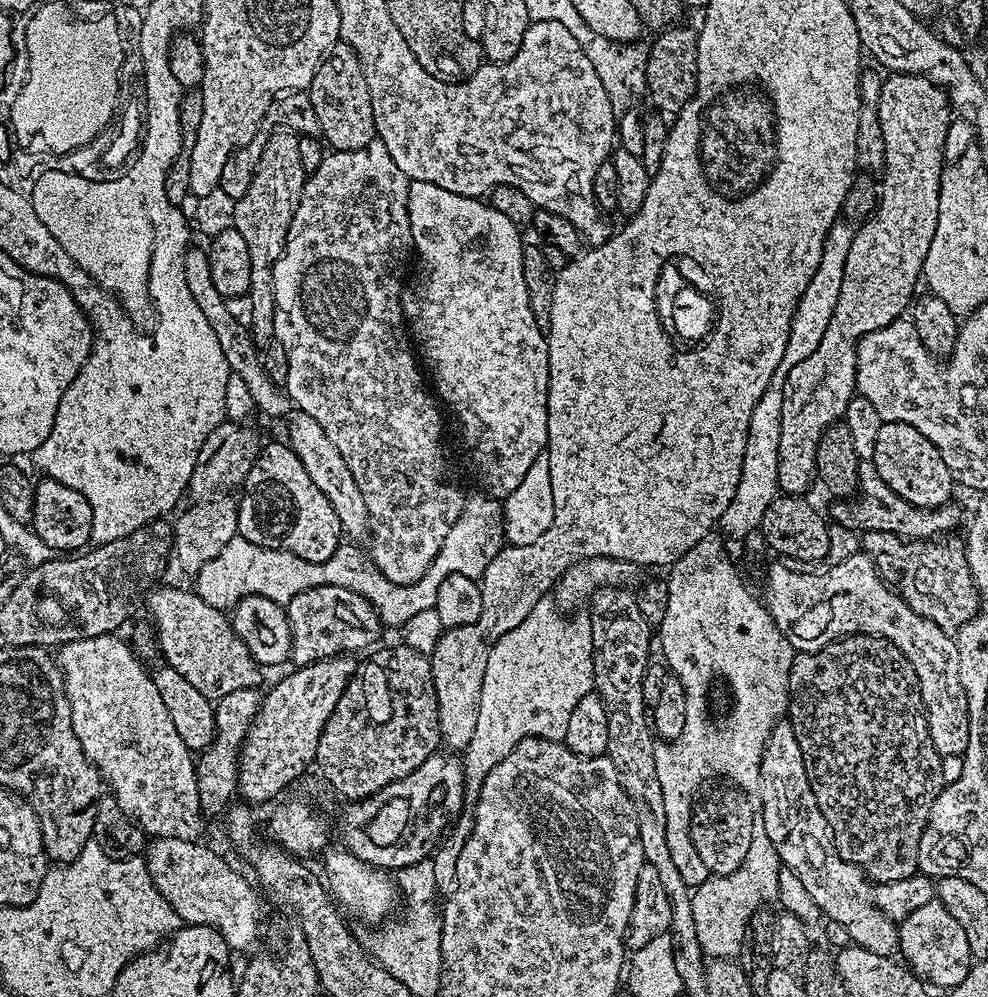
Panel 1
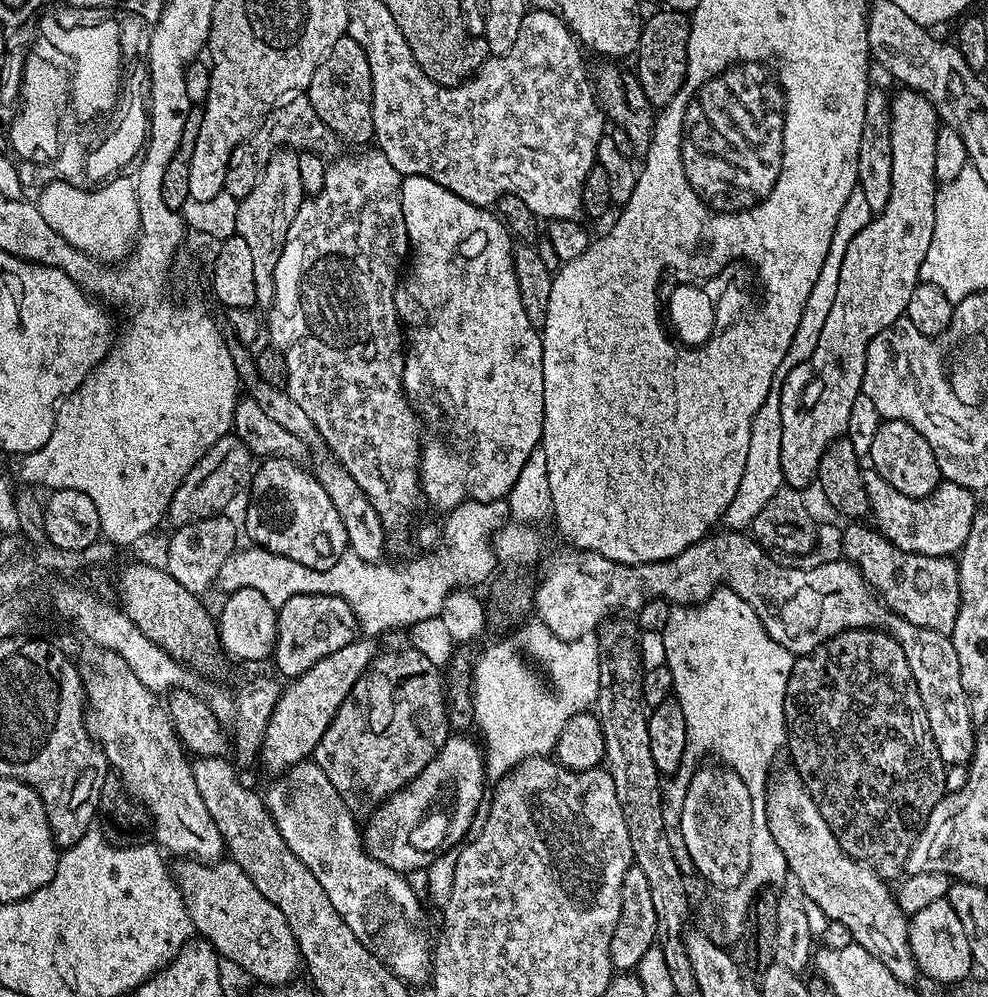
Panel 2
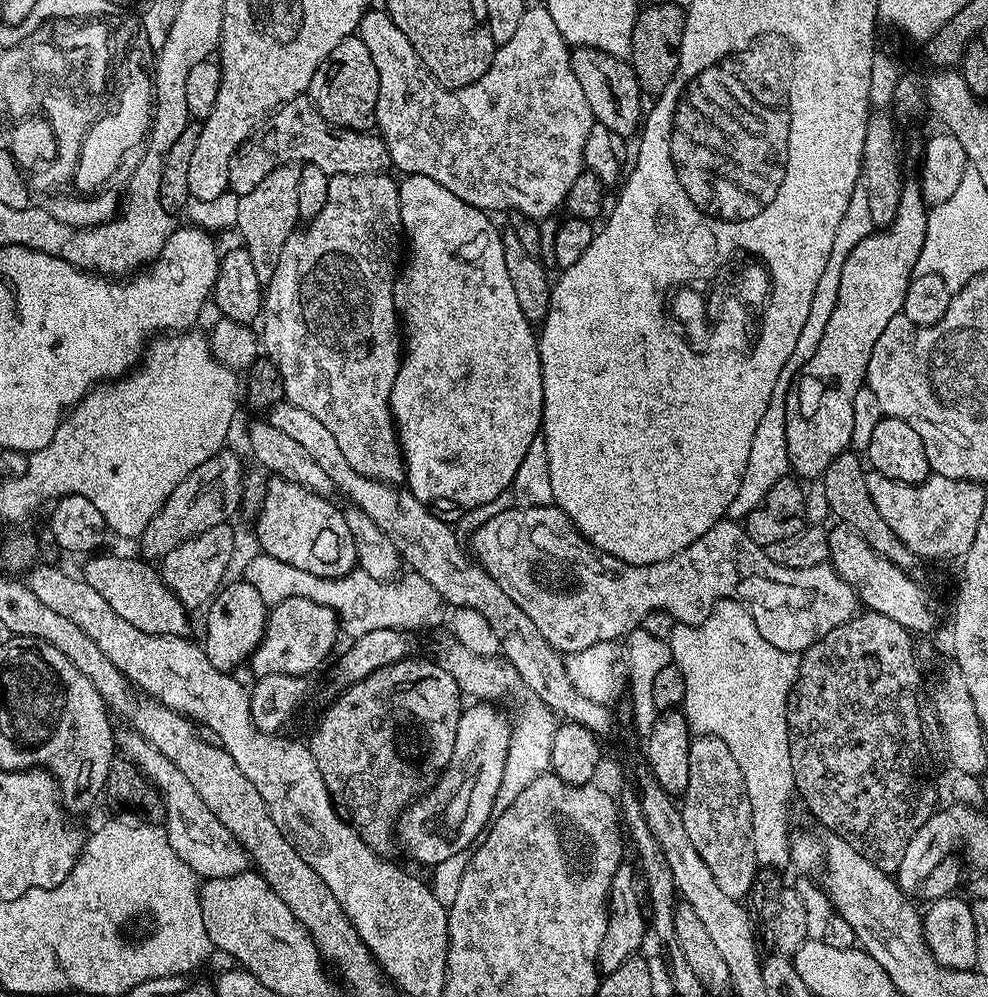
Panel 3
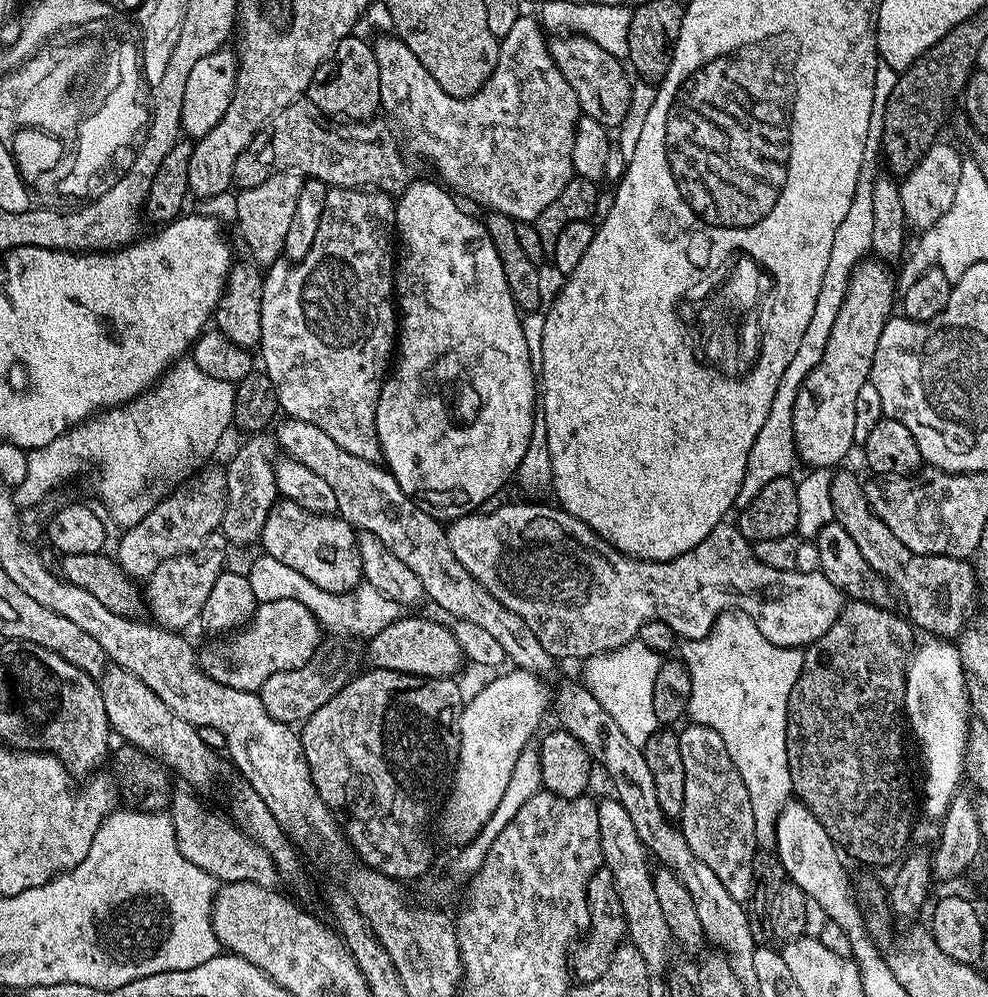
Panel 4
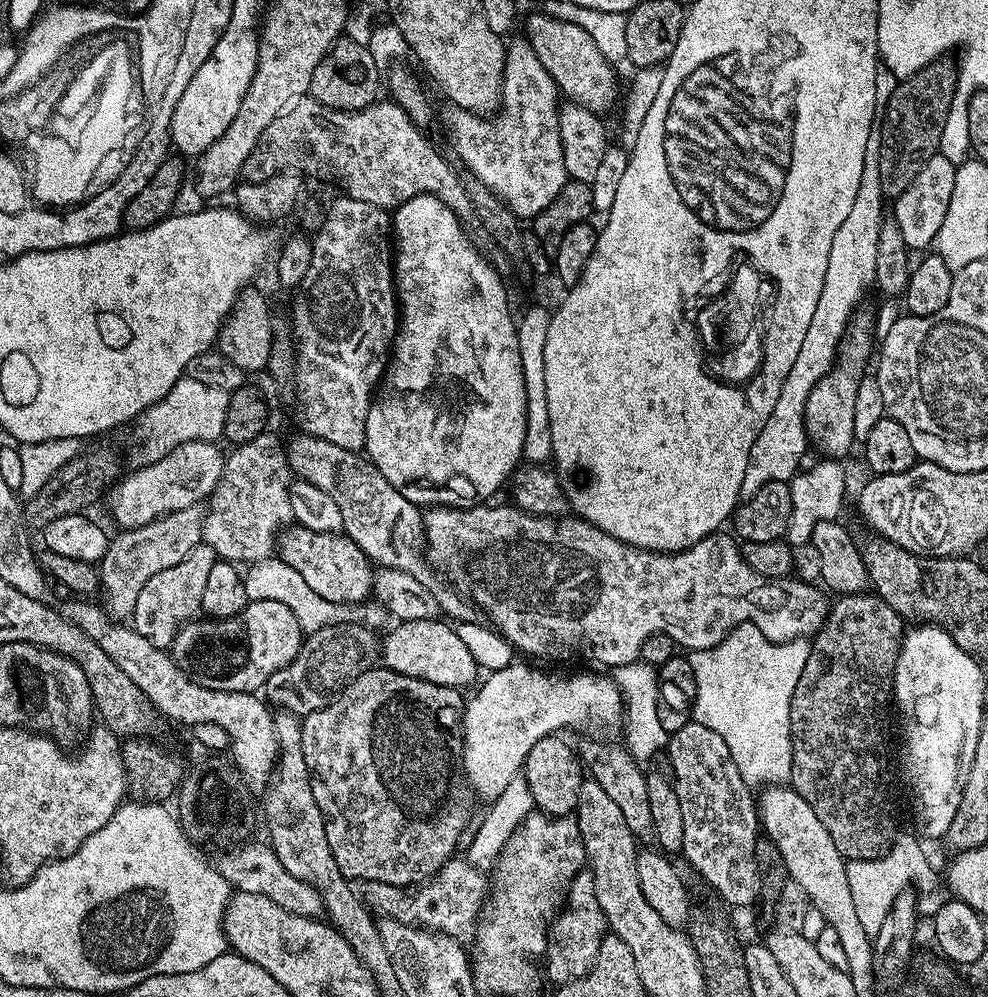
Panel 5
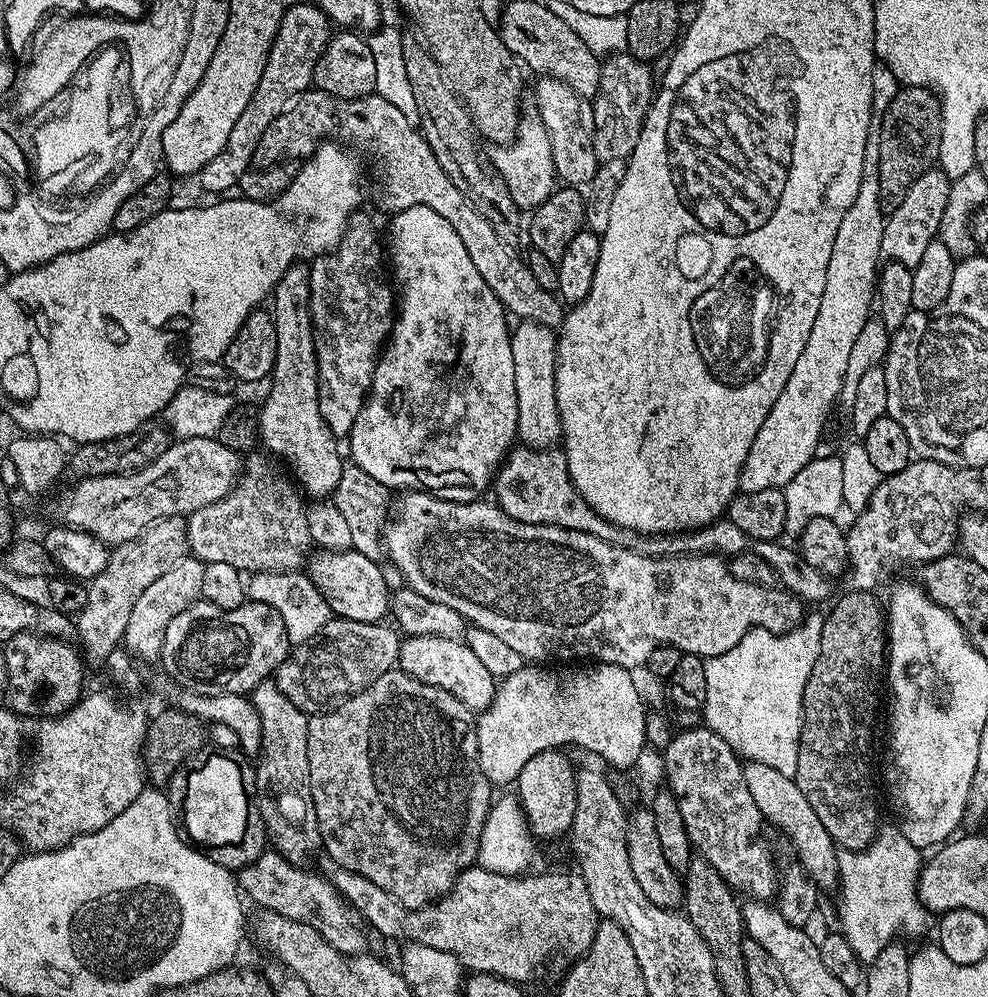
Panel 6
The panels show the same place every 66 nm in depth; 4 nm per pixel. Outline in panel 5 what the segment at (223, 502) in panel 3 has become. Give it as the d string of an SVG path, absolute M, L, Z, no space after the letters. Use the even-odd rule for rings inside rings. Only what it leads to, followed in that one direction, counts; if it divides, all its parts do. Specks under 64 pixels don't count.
M199 507L171 512L169 516L161 516L159 520L146 526L138 526L121 531L121 536L111 537L104 559L100 564L102 607L109 617L131 617L134 606L138 602L138 594L154 574L162 574L162 570L170 570L170 566L178 566L182 558L186 558L196 548L201 547L204 538L204 516Z

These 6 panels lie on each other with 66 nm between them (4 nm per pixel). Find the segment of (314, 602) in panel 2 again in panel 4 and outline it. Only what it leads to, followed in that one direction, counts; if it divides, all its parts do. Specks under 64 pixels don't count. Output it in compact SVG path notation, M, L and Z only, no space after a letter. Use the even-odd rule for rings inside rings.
M260 602L256 605L256 613L243 628L223 638L212 638L204 649L199 649L200 669L214 678L214 682L222 682L222 686L259 693L262 682L266 682L270 674L294 670L305 664L316 652L321 639L321 624L302 602Z

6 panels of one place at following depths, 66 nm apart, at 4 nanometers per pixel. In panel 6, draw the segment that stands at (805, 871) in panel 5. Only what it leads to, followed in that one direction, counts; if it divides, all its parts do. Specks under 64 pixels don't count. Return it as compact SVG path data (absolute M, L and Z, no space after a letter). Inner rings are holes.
M747 761L743 765L743 777L747 790L758 806L761 817L775 825L791 839L793 851L799 864L819 889L835 889L838 883L838 848L830 838L826 826L819 821L818 814L810 806L802 790L799 790L793 777L784 775L765 763Z

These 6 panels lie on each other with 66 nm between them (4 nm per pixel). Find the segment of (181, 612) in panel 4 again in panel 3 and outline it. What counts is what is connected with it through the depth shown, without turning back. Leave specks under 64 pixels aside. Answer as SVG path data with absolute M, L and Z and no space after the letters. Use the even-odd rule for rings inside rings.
M225 522L210 526L210 530L202 530L202 534L174 546L174 550L167 552L159 561L158 571L165 586L180 599L186 609L203 609L225 583L224 575L232 560L232 547L236 544L236 536L230 525L231 523Z

